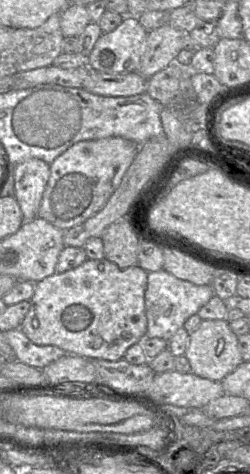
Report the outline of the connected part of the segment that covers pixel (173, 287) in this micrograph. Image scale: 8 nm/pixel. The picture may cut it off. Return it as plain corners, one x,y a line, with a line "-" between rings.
165,269
148,272
147,288
144,295
147,317
146,337
159,337
167,341
184,326
185,321
203,307
215,292
212,285
196,285
179,279

